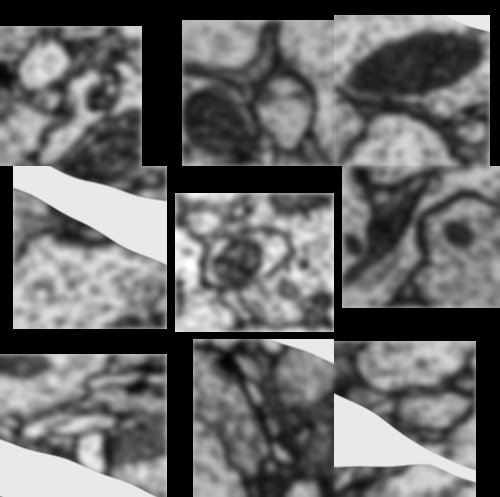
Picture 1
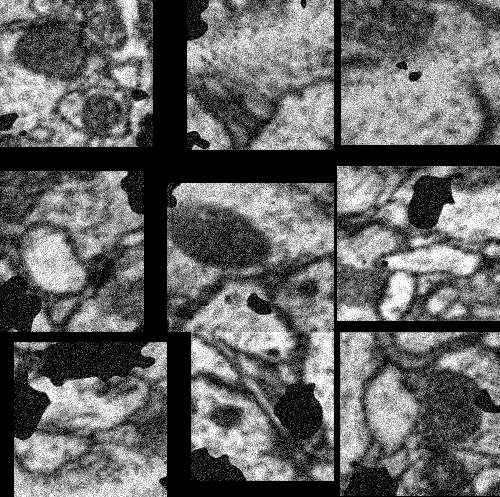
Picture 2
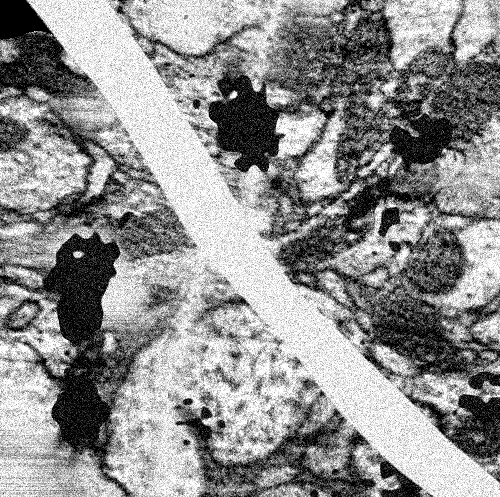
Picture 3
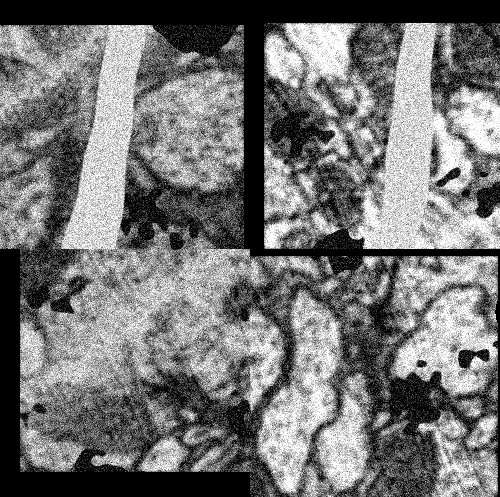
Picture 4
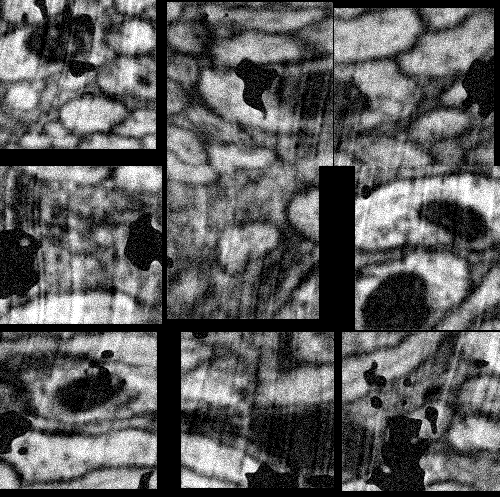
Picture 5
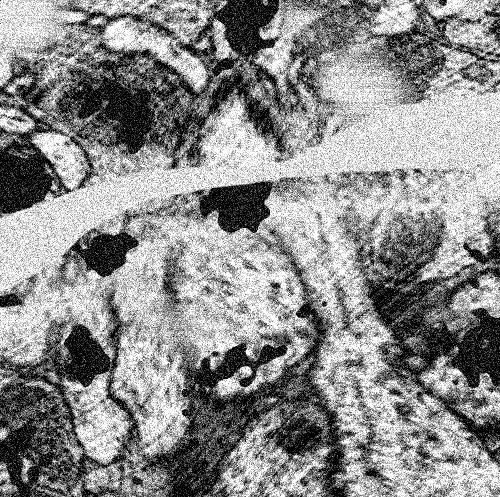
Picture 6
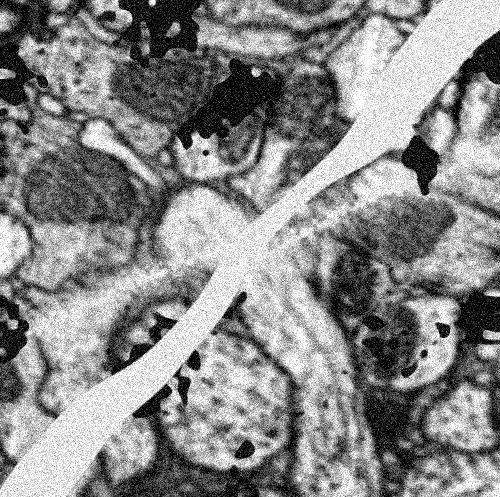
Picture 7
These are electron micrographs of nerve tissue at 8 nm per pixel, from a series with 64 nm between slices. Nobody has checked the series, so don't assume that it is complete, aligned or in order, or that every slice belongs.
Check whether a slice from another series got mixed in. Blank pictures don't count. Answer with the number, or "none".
5

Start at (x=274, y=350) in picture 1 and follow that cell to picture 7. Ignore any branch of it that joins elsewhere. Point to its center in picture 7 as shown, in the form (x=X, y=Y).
(x=5, y=246)

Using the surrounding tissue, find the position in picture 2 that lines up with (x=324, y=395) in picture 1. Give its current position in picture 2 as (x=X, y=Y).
(x=498, y=13)

